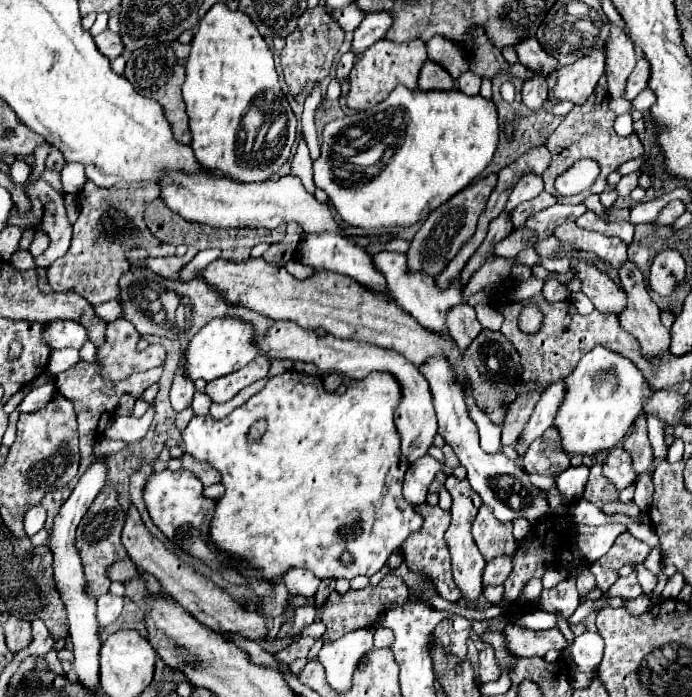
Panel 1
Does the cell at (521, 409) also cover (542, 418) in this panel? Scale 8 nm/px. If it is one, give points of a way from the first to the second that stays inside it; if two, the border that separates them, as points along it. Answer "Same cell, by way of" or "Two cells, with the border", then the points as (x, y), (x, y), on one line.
Two cells, with the border (515, 444), (521, 429), (525, 428), (528, 420), (532, 417), (535, 405), (538, 403), (541, 395)

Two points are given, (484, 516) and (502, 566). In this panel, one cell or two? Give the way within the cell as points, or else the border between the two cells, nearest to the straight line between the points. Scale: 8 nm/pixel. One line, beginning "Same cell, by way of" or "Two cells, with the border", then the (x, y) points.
Two cells, with the border (487, 561), (493, 560), (498, 556), (503, 556), (504, 554), (510, 555), (516, 553)

